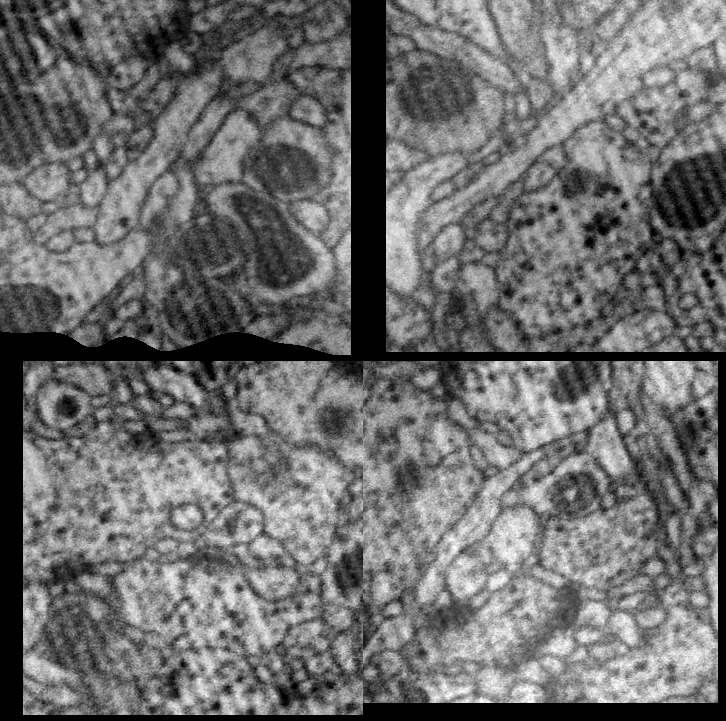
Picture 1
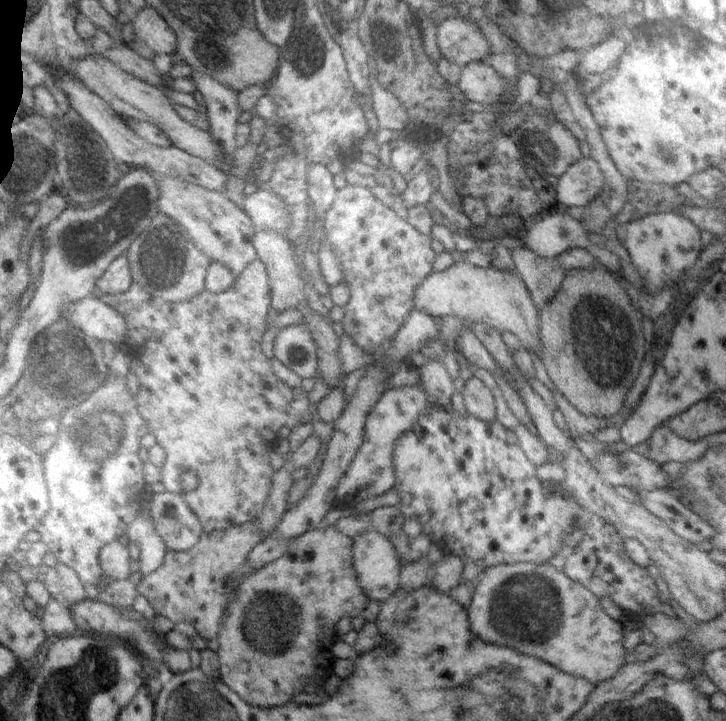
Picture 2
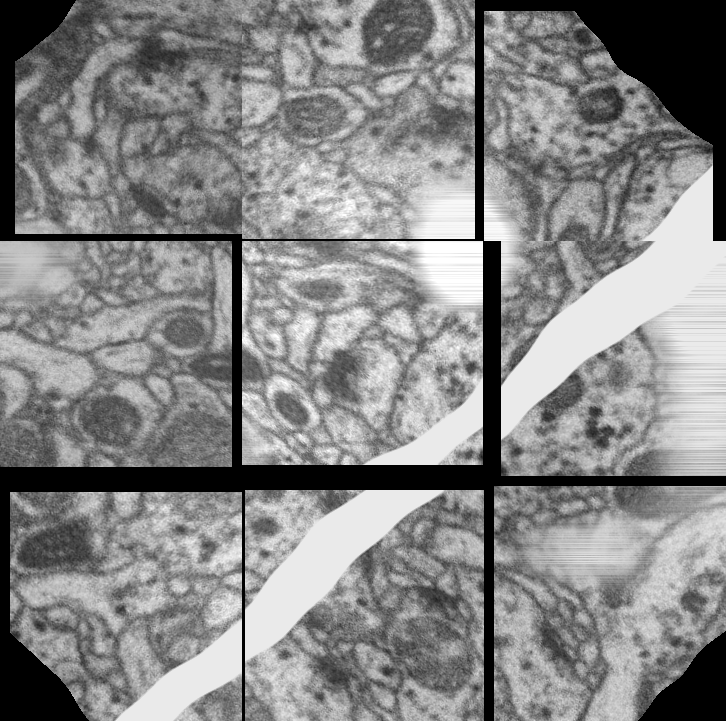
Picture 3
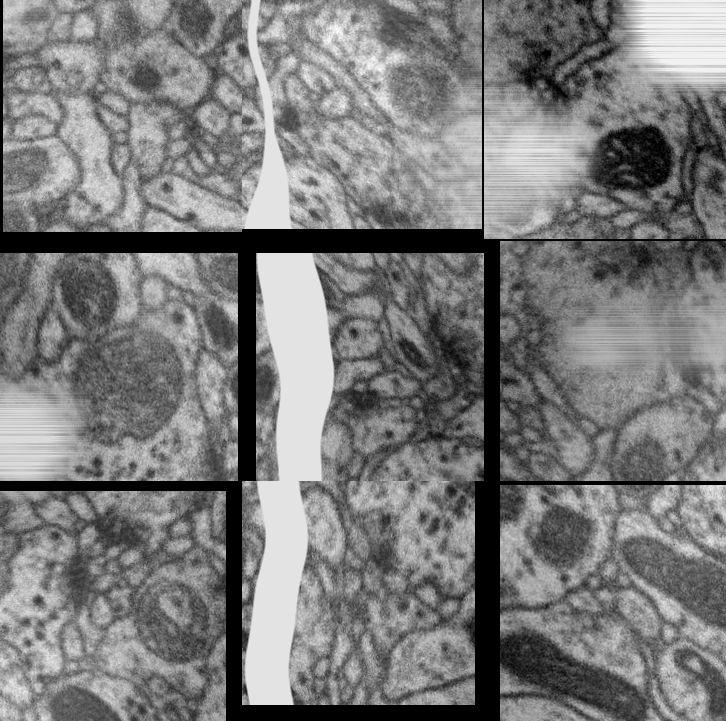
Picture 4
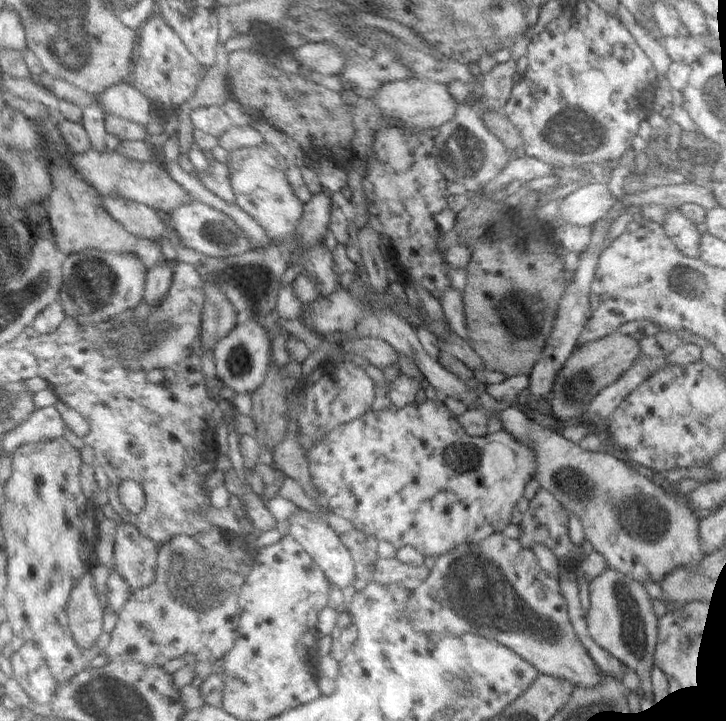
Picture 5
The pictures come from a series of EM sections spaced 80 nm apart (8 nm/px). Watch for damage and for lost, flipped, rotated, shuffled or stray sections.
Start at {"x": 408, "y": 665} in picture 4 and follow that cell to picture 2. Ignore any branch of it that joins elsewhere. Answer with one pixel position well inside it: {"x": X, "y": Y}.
{"x": 534, "y": 606}

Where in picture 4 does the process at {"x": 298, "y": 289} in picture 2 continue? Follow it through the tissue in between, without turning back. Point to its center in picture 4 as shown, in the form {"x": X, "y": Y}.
{"x": 210, "y": 375}

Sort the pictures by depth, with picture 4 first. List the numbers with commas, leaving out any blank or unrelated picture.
4, 3, 5, 1, 2

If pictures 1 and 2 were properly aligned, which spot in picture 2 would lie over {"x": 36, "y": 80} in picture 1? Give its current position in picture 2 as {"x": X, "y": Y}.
{"x": 263, "y": 28}

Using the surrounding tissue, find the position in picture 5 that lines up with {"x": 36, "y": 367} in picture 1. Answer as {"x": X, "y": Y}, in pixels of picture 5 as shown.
{"x": 271, "y": 320}

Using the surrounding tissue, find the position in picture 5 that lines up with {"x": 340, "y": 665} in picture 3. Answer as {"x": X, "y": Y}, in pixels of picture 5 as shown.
{"x": 102, "y": 526}

